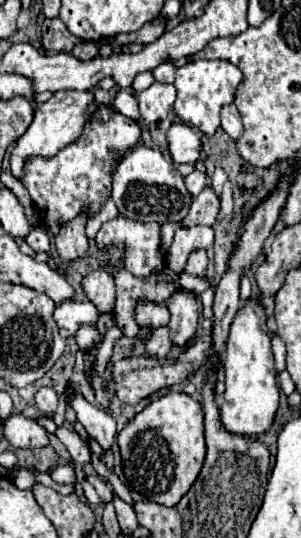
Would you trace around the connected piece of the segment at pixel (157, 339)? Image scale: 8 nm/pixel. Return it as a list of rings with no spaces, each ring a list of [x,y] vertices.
[[[160,327],[160,329],[156,329],[154,335],[150,337],[150,341],[148,341],[148,345],[146,345],[146,351],[148,351],[148,355],[152,355],[152,357],[164,359],[164,357],[168,355],[170,347],[172,347],[172,343],[170,343],[170,339],[168,339],[168,327]]]

